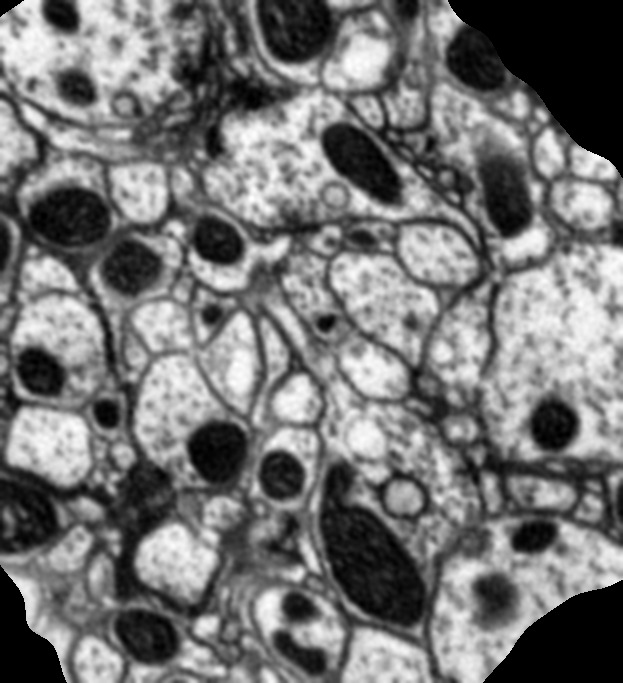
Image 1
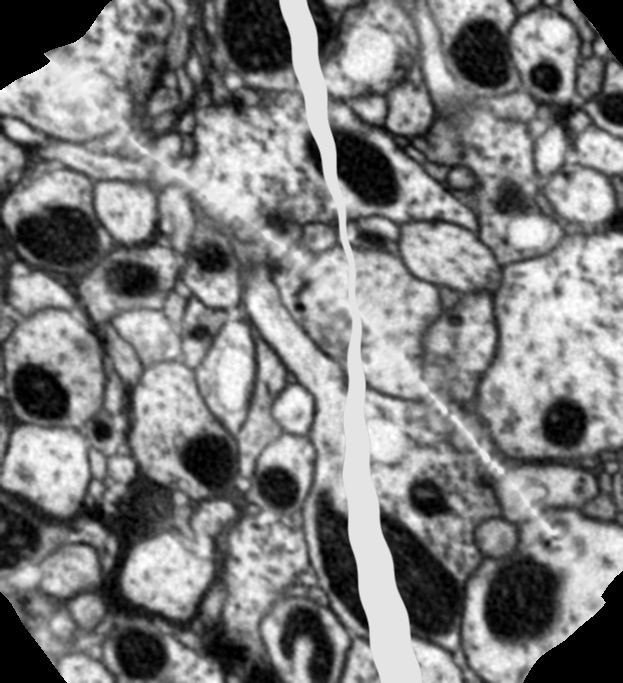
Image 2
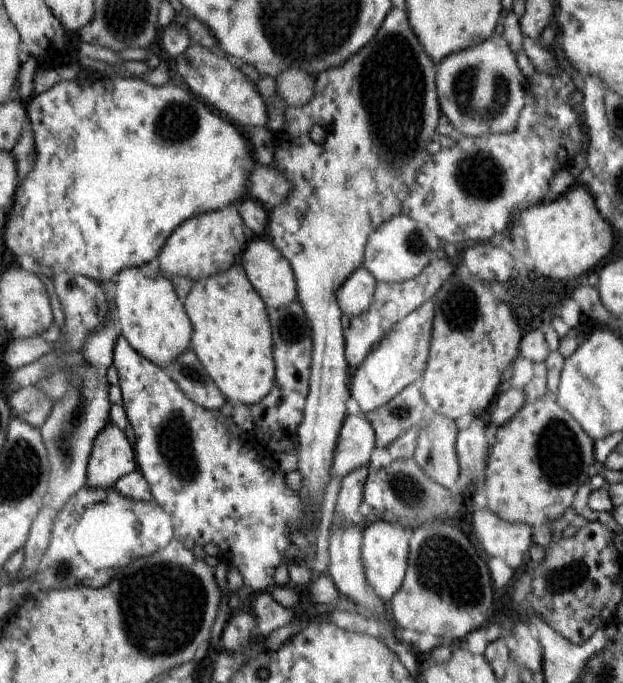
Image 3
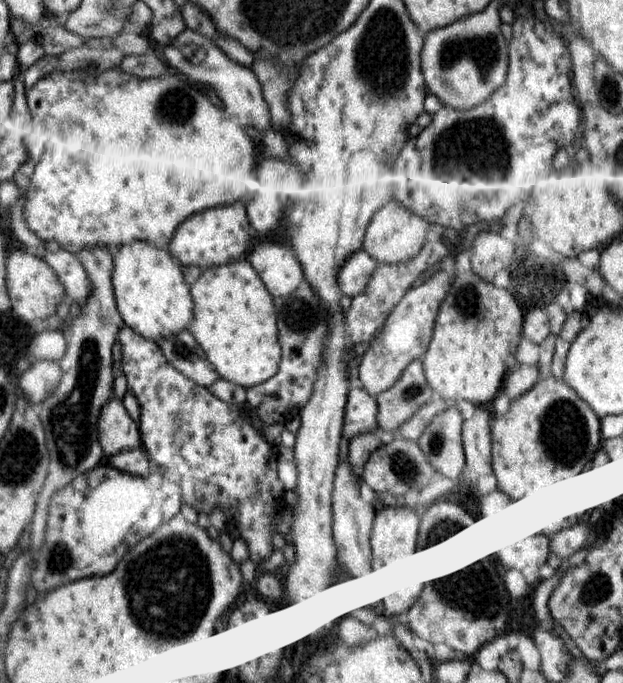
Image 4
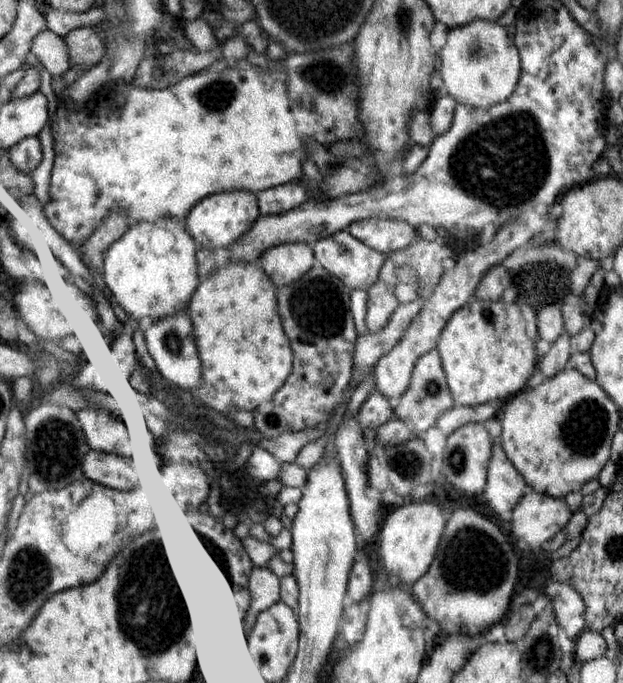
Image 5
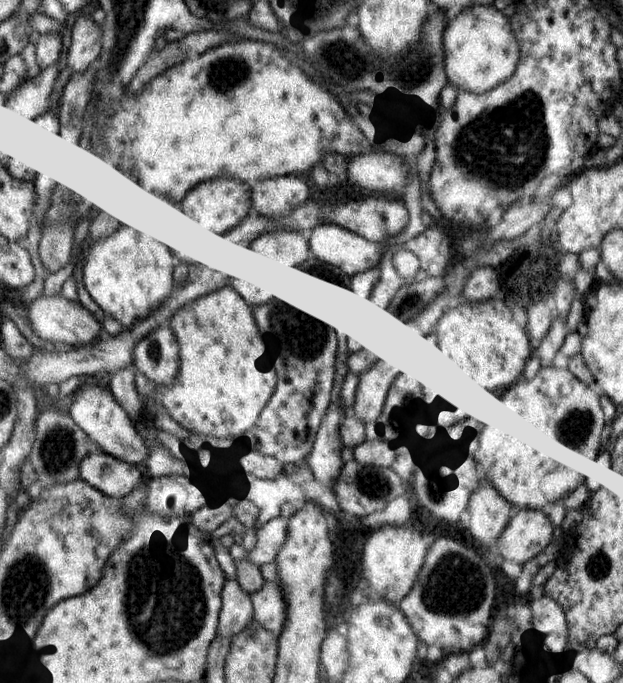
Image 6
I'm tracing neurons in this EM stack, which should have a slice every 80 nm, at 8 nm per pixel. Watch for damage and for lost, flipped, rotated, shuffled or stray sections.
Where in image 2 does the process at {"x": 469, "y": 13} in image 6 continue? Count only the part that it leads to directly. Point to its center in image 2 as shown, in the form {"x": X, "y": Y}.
{"x": 306, "y": 646}

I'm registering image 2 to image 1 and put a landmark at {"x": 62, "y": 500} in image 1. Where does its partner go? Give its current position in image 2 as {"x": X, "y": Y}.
{"x": 57, "y": 512}

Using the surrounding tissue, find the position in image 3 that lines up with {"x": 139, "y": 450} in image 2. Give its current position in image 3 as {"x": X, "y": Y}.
{"x": 508, "y": 356}

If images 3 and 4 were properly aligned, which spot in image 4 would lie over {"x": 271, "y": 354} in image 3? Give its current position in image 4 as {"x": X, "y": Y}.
{"x": 274, "y": 343}

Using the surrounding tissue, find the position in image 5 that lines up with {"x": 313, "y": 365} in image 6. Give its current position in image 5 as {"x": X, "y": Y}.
{"x": 333, "y": 342}

